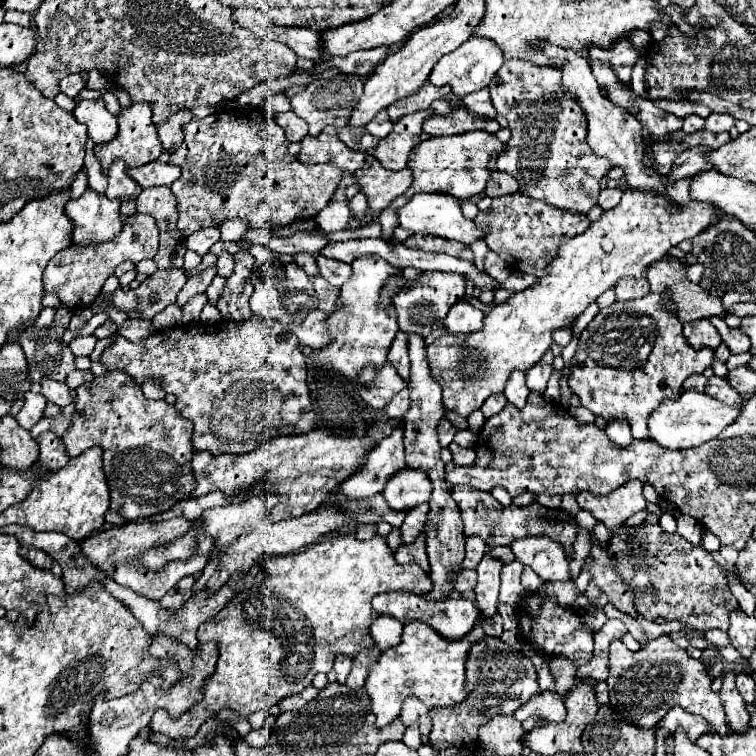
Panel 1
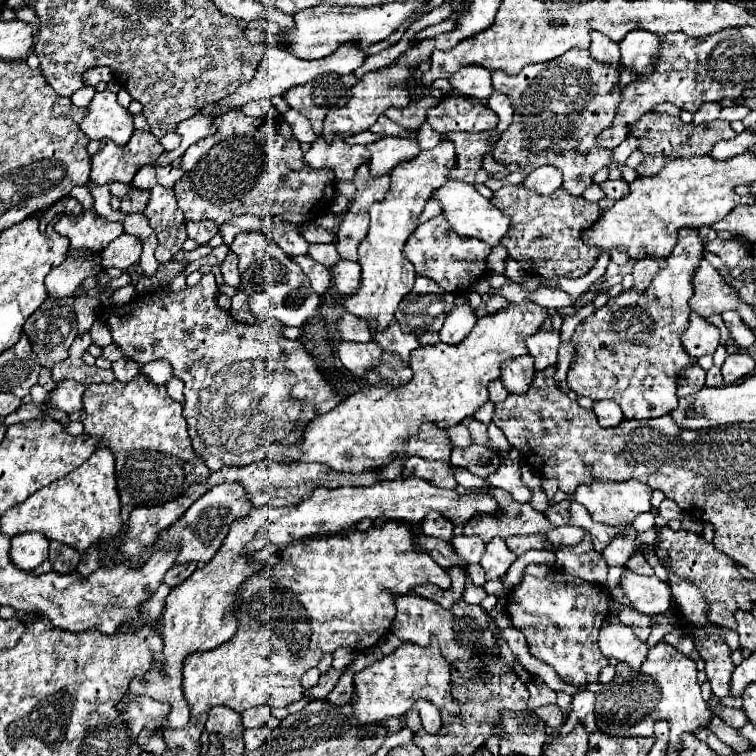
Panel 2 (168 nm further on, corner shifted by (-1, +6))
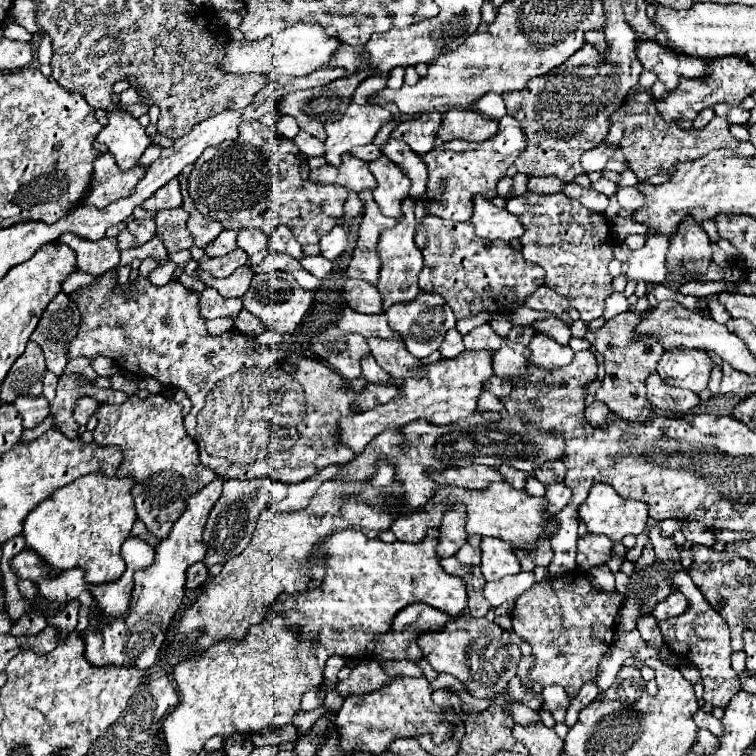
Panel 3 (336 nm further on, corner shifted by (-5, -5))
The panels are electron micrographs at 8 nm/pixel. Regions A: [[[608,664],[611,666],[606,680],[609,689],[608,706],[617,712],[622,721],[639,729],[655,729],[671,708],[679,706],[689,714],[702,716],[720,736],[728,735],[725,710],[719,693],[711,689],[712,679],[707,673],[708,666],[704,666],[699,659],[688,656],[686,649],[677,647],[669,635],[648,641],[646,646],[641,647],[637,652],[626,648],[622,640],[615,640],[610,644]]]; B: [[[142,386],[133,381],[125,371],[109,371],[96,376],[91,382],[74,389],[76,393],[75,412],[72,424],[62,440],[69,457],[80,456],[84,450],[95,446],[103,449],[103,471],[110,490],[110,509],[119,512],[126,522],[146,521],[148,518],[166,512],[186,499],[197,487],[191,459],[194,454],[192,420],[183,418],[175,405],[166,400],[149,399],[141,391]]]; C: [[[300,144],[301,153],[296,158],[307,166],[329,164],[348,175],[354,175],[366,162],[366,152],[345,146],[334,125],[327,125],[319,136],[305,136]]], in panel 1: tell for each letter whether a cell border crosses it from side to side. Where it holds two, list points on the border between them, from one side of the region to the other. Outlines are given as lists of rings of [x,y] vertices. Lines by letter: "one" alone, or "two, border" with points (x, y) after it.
A: one
B: one
C: one

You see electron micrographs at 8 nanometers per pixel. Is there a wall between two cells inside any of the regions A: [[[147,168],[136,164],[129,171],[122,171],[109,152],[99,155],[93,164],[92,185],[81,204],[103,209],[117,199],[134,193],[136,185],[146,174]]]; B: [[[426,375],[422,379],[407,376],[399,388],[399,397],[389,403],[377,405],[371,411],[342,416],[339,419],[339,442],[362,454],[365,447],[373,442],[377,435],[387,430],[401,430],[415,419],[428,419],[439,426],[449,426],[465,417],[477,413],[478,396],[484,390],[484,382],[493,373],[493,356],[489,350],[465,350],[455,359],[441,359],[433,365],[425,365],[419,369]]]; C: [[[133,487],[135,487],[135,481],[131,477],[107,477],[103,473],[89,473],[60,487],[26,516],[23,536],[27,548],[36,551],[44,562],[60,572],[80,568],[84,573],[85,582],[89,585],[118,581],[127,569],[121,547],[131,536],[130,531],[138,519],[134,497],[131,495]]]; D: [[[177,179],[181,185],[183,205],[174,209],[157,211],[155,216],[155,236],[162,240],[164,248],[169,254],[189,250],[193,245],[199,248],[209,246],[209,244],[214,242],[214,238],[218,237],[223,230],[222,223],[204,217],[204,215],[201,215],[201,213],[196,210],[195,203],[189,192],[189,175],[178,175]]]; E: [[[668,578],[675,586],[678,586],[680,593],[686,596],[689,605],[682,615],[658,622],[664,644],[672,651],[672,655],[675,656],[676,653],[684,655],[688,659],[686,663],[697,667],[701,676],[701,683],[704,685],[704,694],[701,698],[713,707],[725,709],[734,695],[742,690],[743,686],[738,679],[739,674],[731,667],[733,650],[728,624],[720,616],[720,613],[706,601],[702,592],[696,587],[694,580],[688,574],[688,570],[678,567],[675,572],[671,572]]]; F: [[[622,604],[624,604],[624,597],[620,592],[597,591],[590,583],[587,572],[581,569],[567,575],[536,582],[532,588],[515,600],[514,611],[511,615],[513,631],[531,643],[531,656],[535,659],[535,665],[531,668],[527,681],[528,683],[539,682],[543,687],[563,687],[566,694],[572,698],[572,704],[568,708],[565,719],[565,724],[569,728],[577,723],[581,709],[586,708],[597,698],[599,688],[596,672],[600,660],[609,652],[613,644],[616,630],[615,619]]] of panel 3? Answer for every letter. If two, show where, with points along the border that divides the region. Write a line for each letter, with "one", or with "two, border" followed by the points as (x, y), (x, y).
A: one
B: one
C: one
D: two, border (181, 207), (188, 214), (186, 225), (192, 236), (193, 244)
E: one
F: two, border (595, 678), (589, 679), (573, 698)

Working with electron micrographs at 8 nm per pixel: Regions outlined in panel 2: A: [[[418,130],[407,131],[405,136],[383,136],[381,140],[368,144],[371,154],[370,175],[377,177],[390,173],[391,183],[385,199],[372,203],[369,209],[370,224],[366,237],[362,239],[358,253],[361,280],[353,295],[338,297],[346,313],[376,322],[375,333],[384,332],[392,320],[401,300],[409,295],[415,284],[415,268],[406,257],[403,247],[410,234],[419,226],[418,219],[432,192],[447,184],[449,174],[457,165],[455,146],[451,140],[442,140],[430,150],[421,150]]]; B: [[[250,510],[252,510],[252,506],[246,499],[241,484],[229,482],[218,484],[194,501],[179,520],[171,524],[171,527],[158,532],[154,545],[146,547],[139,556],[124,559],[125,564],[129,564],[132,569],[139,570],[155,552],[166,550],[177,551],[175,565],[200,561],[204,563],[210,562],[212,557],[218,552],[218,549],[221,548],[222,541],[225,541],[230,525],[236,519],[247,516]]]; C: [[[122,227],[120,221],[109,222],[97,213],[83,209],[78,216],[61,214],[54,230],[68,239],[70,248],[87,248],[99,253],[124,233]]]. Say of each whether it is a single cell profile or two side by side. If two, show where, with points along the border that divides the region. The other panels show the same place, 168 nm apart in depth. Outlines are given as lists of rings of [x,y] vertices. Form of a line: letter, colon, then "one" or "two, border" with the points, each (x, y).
A: two, border (421, 151), (414, 157), (402, 161), (391, 173)
B: one
C: one

